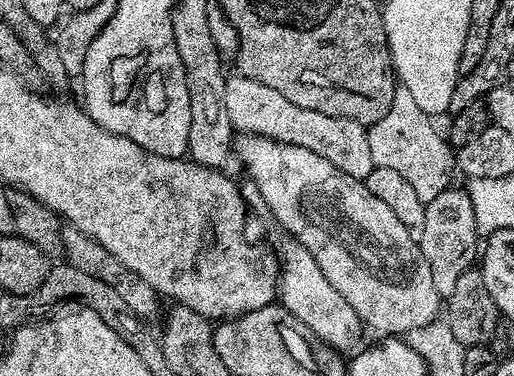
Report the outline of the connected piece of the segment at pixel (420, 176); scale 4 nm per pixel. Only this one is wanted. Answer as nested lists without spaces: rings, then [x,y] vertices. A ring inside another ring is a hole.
[[[397,86],[396,96],[386,113],[378,122],[368,127],[370,157],[373,167],[394,169],[409,185],[424,204],[434,201],[438,193],[453,186],[454,151],[447,138],[435,127],[433,116],[422,113],[414,97],[403,86]]]

